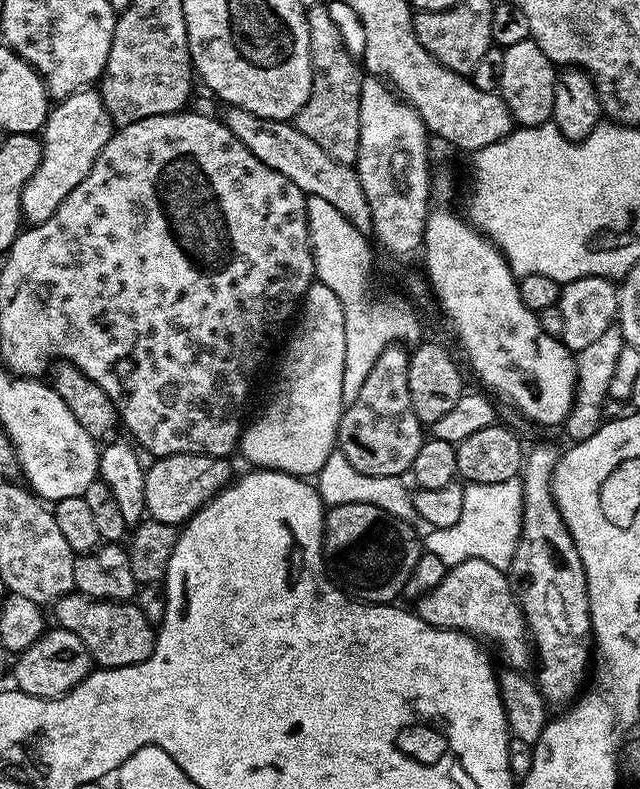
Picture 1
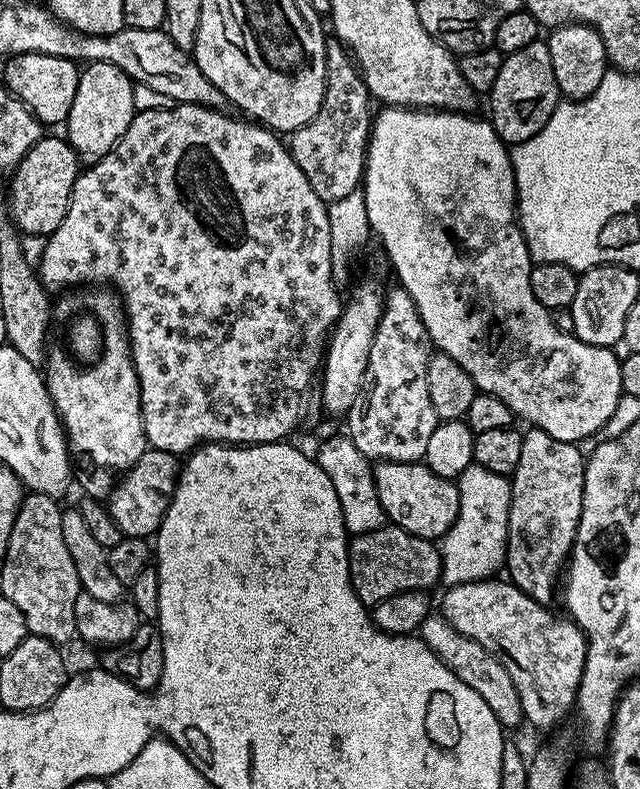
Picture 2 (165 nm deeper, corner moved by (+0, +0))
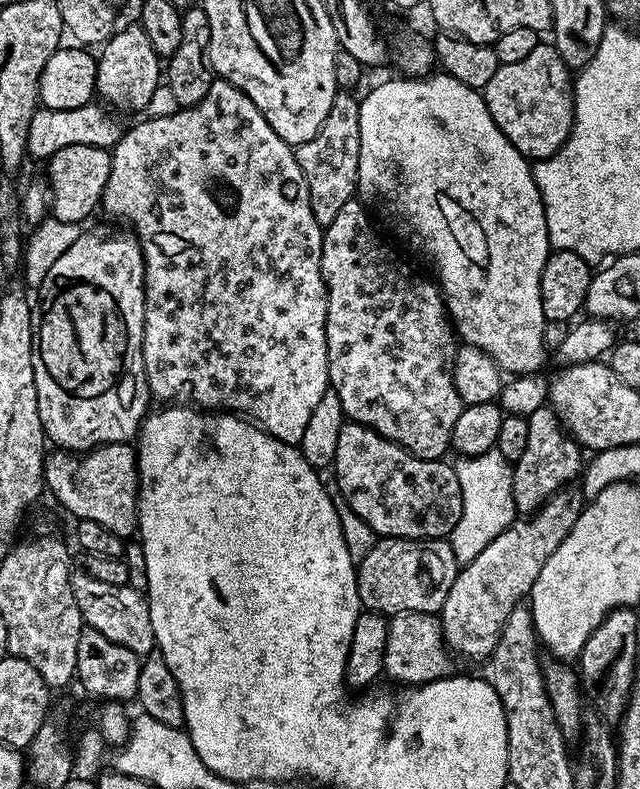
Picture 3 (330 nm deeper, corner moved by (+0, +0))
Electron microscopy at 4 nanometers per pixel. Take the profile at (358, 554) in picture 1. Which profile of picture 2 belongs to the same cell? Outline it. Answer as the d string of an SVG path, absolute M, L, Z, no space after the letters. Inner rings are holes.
M385 526L378 530L361 532L353 535L348 541L348 569L354 590L358 598L366 606L382 602L382 598L390 598L390 594L402 594L402 590L432 590L435 584L441 583L440 549L433 541L424 540L420 536L410 534L395 526Z

